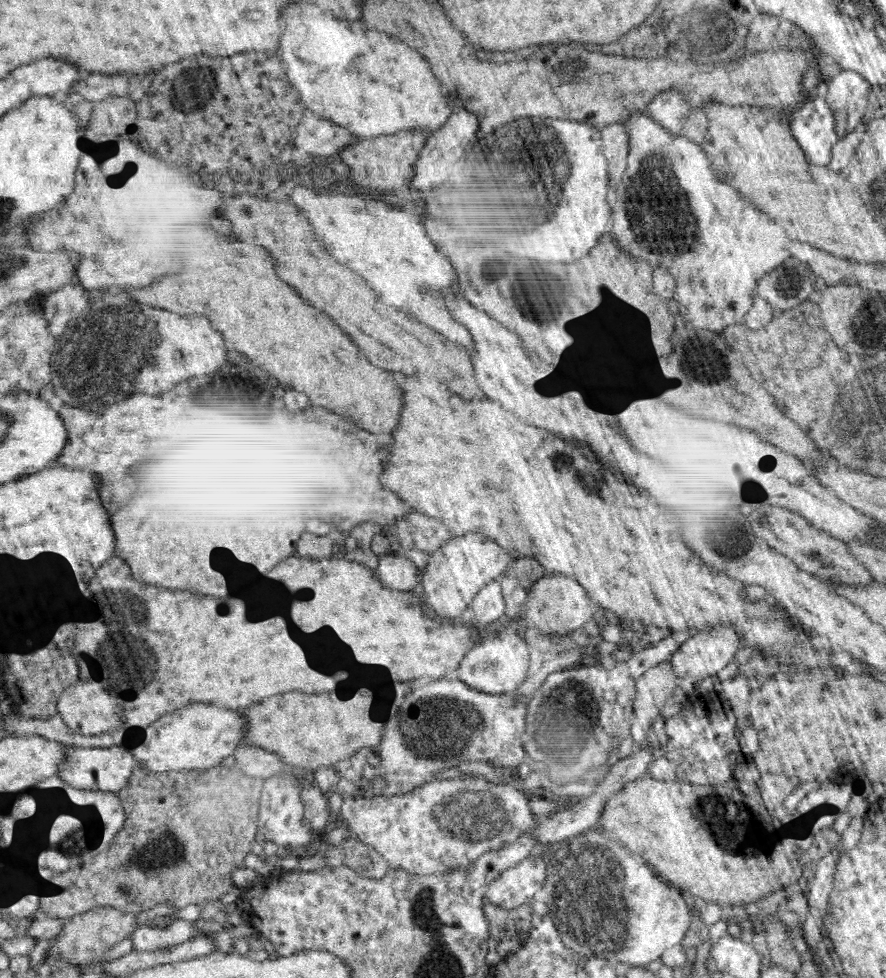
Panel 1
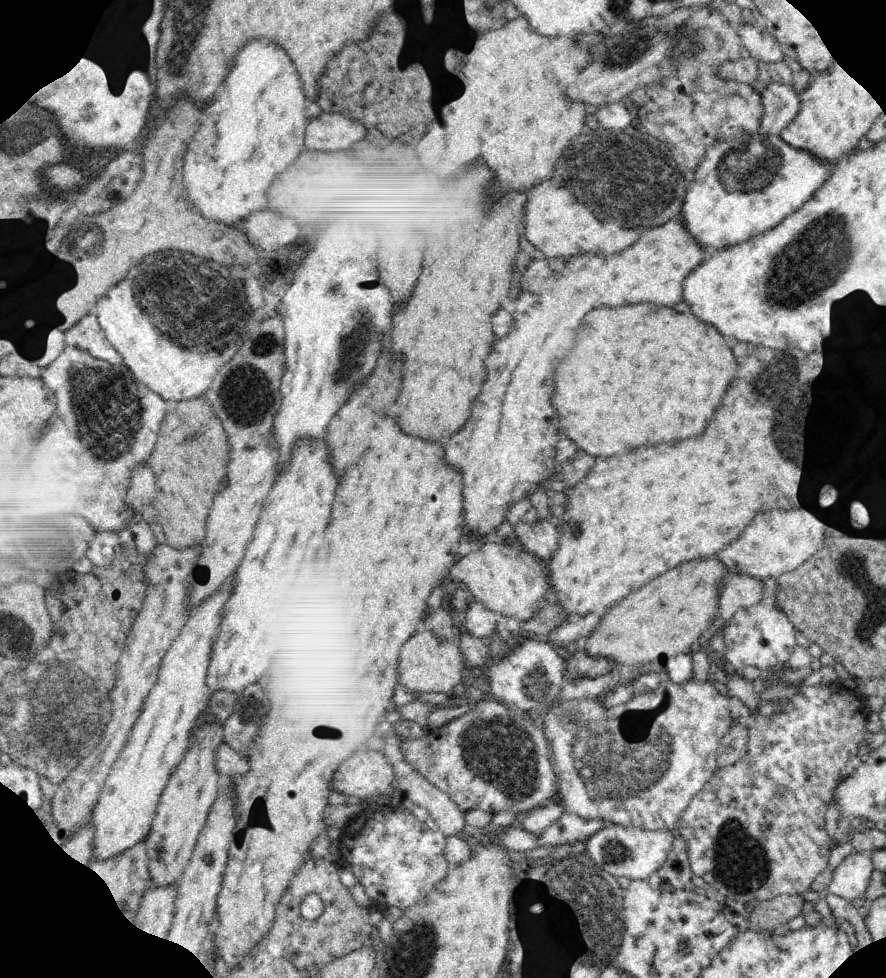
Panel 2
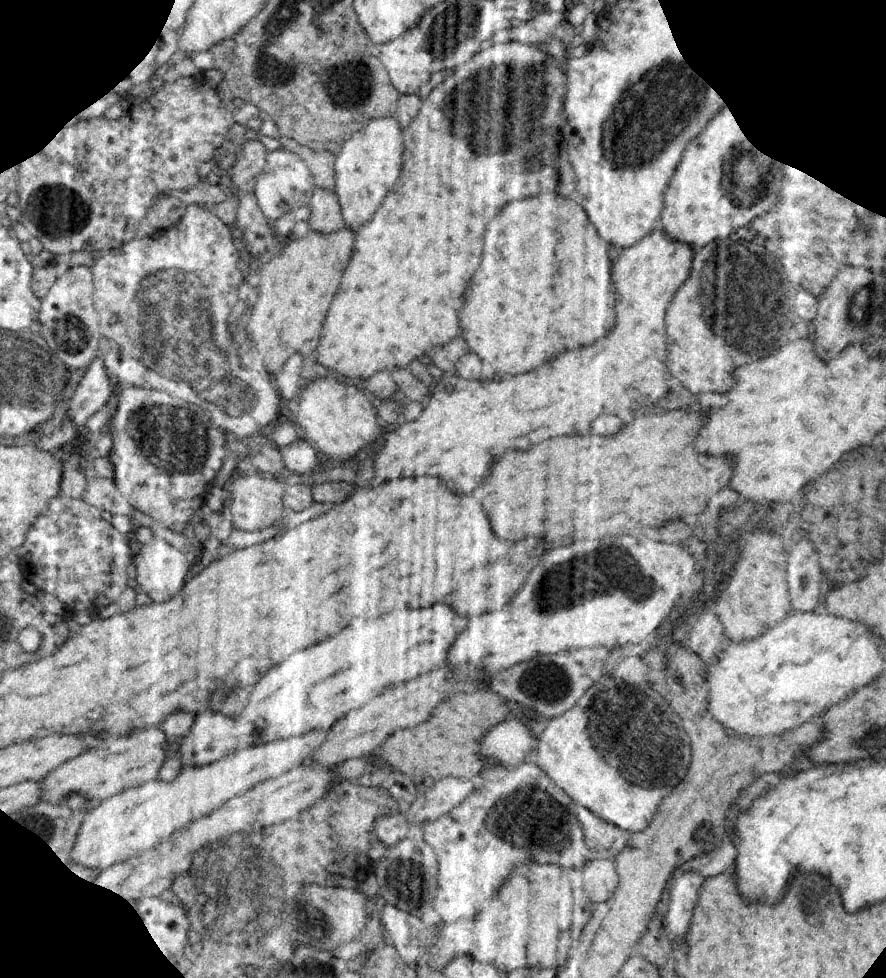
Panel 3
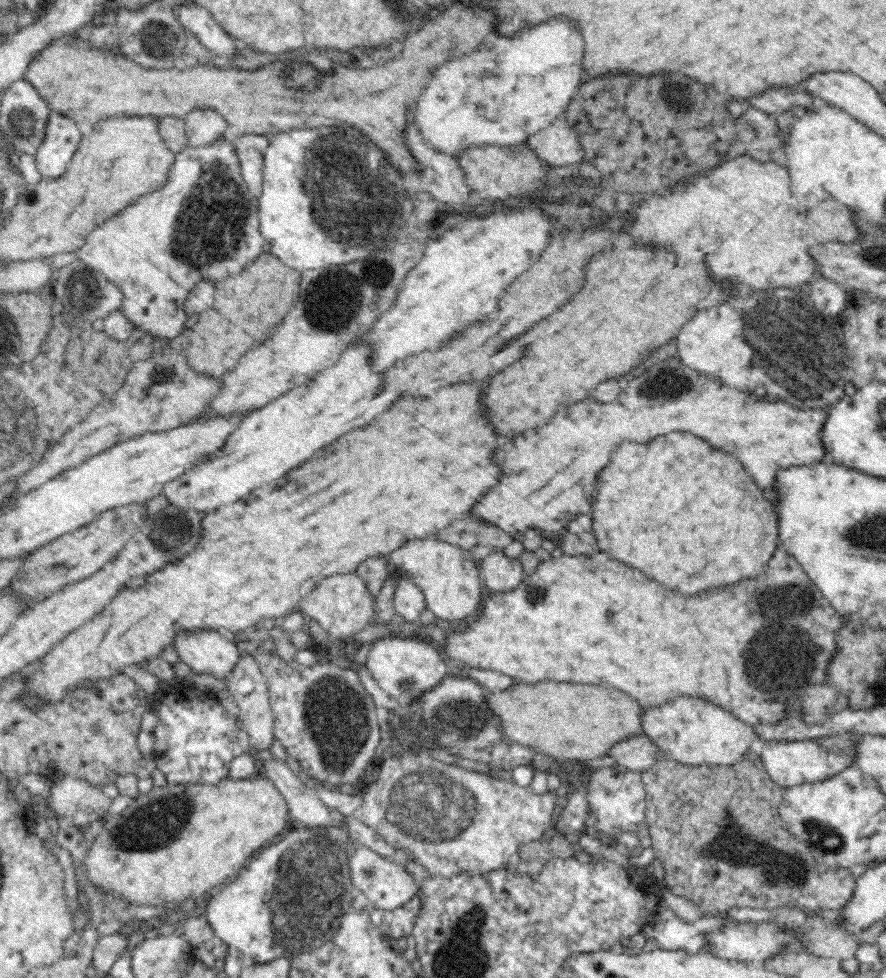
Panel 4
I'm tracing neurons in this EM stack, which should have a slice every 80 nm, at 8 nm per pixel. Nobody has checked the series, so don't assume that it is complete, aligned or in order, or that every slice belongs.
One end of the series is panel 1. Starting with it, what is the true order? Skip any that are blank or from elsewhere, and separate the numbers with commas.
1, 4, 2, 3

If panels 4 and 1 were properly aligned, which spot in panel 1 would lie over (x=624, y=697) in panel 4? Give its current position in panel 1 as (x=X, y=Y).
(x=276, y=704)

